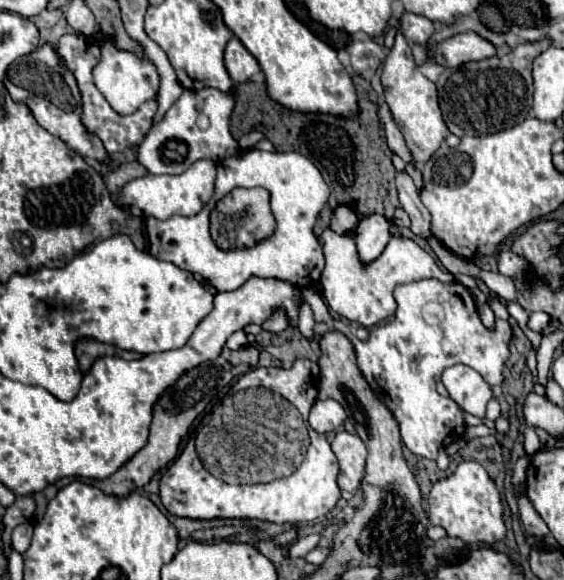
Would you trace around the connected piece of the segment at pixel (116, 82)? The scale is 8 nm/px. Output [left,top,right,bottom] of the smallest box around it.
[93,39,159,115]

